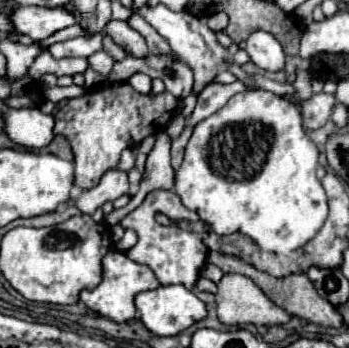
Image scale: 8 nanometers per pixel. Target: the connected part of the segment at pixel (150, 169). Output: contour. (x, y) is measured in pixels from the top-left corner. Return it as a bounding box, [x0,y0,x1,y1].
[106,132,174,226]

